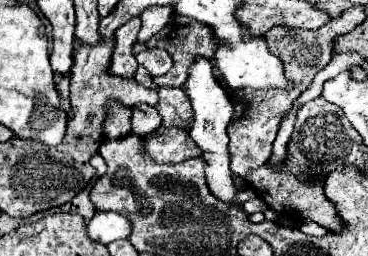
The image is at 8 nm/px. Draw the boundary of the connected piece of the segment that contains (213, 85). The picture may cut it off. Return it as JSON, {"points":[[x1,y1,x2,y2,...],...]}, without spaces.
{"points":[[198,55,194,59,194,63,188,69,188,79,184,83,184,91,192,103,194,109,194,117,192,117,192,127,190,127,190,137,200,145,200,149,204,151,204,159,208,163,206,167,206,179,208,179,208,187,210,191,224,201,238,201,240,205,256,196,252,189,242,189,236,193,234,181,232,181,232,171,228,165,228,135,226,135,226,127,232,121,234,115,234,107,232,107,232,99,230,95,216,83,214,75,212,75,212,63,210,59,204,59,202,55]]}

